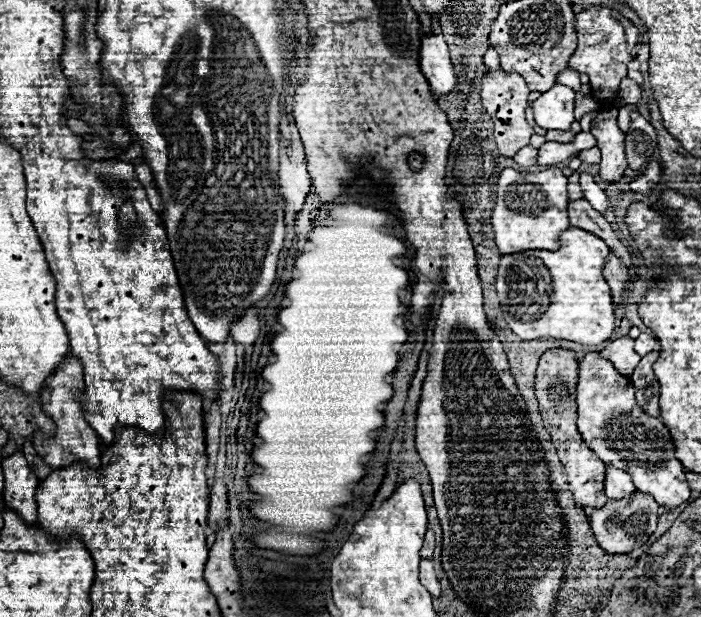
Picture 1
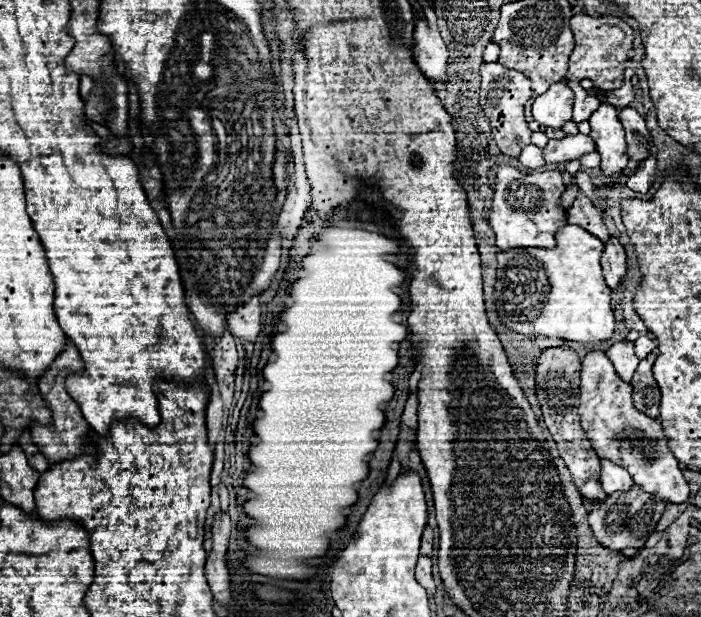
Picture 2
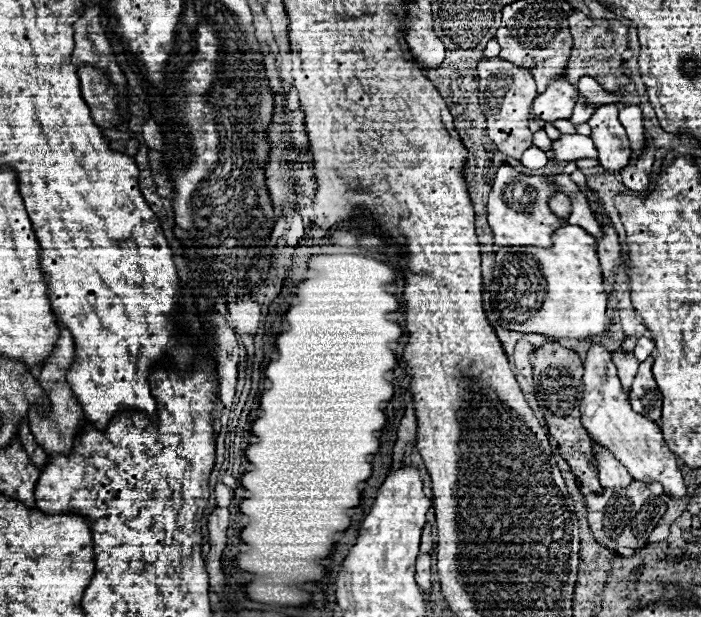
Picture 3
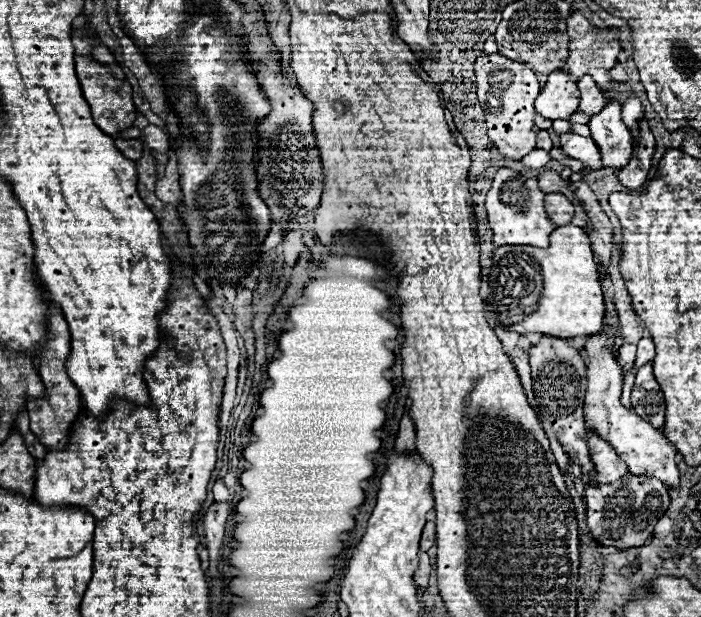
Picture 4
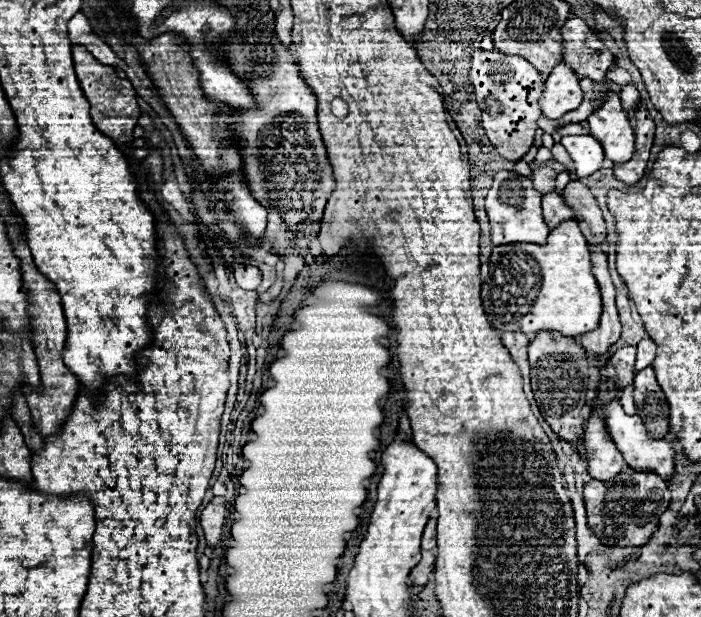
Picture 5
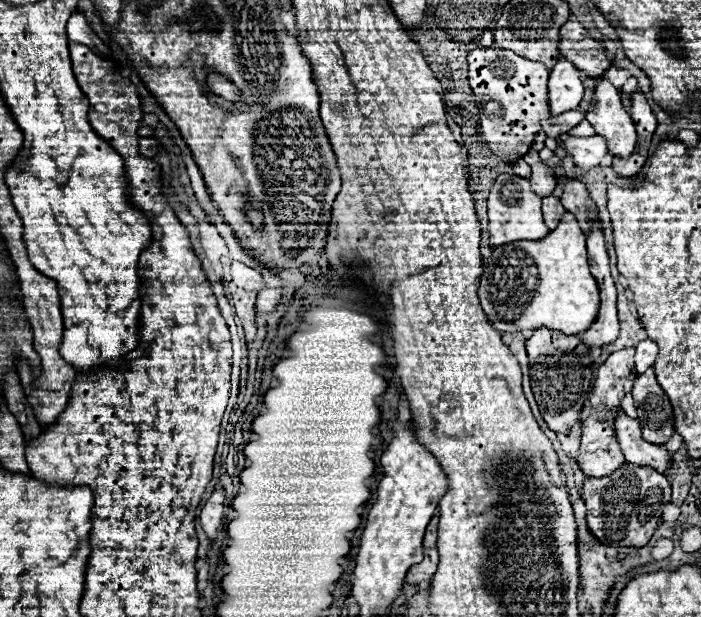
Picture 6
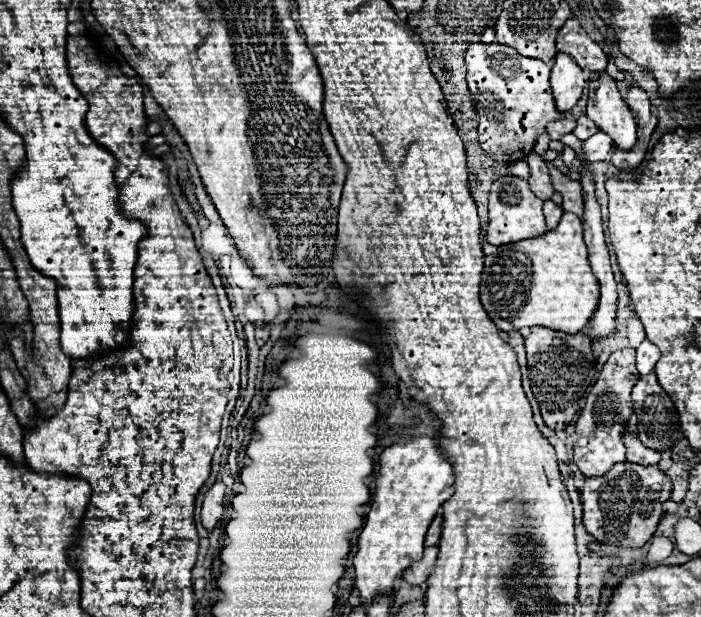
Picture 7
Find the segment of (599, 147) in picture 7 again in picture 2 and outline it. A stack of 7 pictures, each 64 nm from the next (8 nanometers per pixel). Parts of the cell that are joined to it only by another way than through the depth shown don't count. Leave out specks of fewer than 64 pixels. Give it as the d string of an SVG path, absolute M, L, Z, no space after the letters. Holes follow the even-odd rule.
M576 134L576 136L566 136L562 140L550 140L546 148L542 148L542 154L548 164L560 164L560 162L578 160L580 156L594 150L596 150L596 144L590 136Z

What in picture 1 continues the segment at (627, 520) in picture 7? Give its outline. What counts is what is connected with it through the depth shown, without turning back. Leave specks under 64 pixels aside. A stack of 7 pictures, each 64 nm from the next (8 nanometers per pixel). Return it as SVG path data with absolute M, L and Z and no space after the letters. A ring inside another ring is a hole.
M636 492L630 498L608 500L608 504L590 514L590 524L594 530L594 538L598 546L608 554L628 554L640 546L644 546L650 534L656 530L658 516L662 508L652 500L652 496Z

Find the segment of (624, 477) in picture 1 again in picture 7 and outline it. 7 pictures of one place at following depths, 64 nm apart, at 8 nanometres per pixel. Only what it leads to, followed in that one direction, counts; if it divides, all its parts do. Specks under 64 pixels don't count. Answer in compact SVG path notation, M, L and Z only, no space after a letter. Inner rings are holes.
M634 348L616 350L610 354L608 362L602 366L602 372L592 386L586 404L576 420L578 442L574 448L574 462L584 476L604 476L614 464L626 462L626 448L622 442L622 424L630 418L630 392L638 382L640 374L634 362Z

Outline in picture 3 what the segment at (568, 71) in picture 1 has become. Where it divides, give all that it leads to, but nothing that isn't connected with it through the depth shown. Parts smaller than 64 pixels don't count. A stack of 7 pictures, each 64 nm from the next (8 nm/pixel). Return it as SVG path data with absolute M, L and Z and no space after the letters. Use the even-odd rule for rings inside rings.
M578 96L578 102L574 107L571 118L569 119L574 125L588 122L594 113L592 104L584 104L584 96Z

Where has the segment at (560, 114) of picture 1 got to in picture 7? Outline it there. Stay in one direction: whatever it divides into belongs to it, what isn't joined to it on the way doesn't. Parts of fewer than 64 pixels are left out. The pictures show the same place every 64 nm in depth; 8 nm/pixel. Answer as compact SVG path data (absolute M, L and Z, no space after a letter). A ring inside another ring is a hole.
M558 52L556 62L552 66L552 76L550 76L556 110L558 112L572 110L582 96L584 84L586 84L584 70L570 56Z

